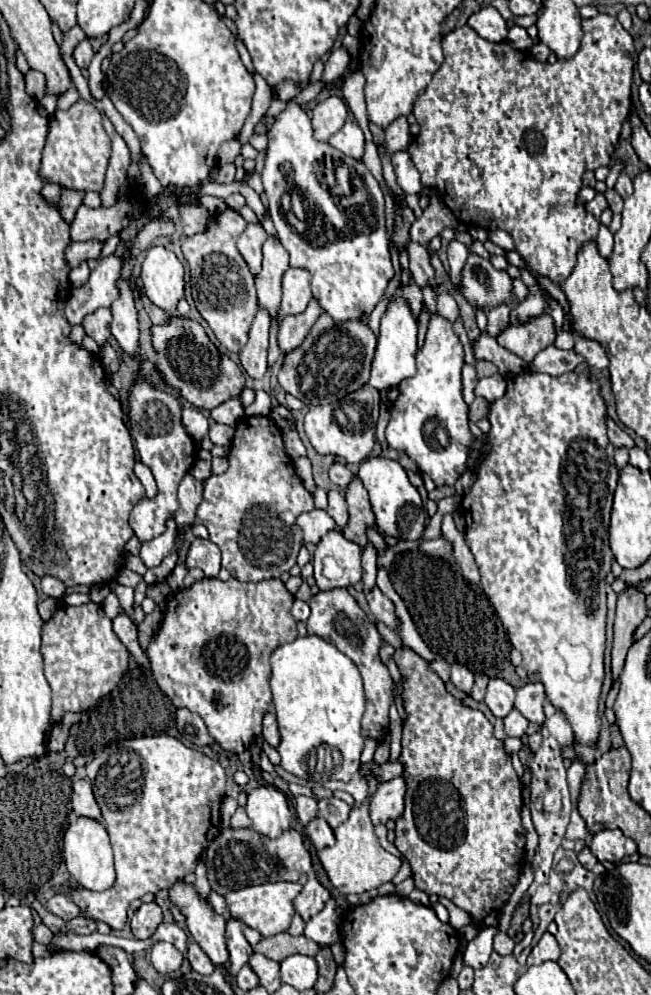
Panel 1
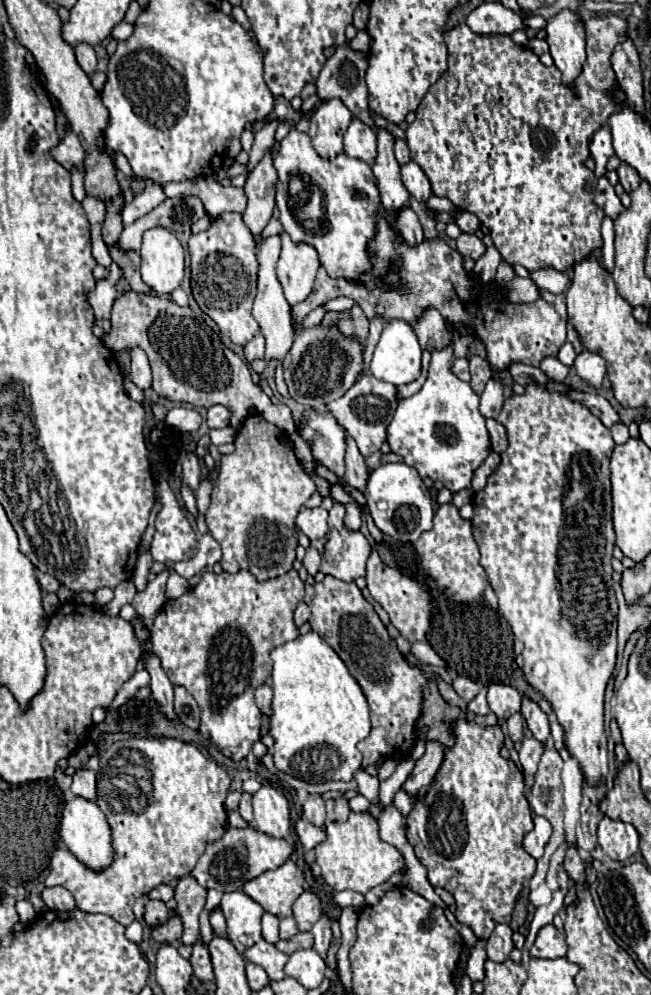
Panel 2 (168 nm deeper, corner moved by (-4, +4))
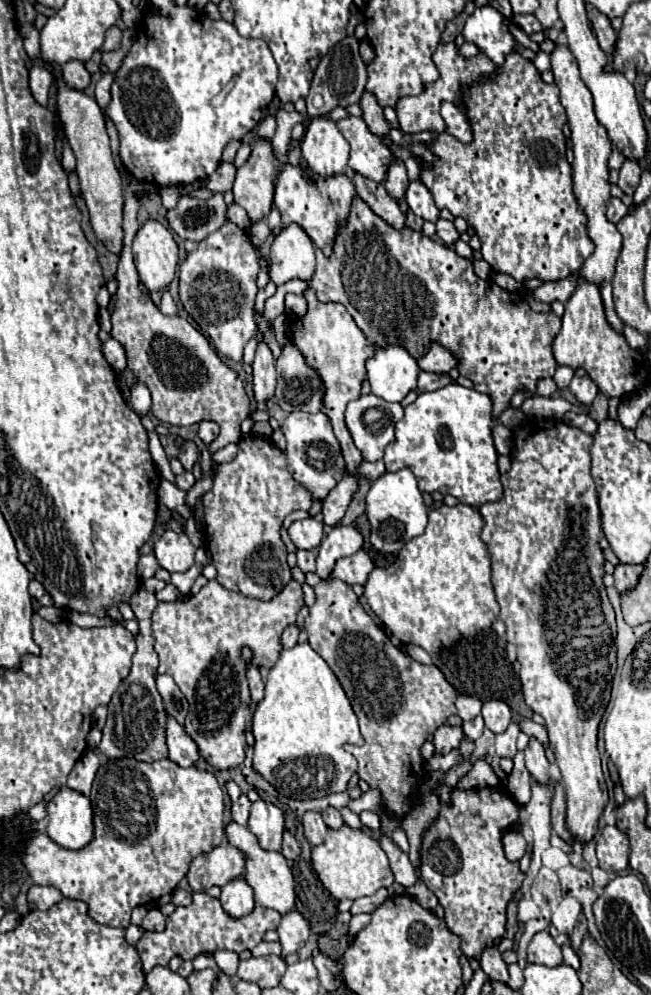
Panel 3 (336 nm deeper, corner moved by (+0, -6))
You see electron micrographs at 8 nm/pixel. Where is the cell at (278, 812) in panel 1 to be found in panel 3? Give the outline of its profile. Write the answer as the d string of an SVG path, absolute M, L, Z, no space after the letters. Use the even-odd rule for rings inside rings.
M258 800L252 804L248 828L258 838L264 850L282 850L282 832L284 832L284 814L278 806Z

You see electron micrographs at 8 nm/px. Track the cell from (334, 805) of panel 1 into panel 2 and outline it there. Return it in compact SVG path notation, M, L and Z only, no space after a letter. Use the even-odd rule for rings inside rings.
M338 798L338 800L328 800L326 802L326 810L328 810L328 818L336 820L336 822L344 822L350 814L350 806L348 800Z

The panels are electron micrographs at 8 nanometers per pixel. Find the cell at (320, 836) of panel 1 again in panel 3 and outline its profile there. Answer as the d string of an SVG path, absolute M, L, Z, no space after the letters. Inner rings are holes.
M288 830L284 832L284 842L282 842L282 854L286 860L296 860L300 856L300 844L294 838L294 834L290 834Z

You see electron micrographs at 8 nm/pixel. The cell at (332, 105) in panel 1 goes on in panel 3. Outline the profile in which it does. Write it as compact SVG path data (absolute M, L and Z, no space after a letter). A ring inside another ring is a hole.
M312 118L300 146L304 160L314 172L322 176L346 172L350 146L332 118Z

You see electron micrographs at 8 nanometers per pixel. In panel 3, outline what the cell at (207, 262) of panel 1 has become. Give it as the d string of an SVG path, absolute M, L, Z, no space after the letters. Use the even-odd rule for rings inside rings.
M224 222L222 228L212 232L198 244L198 250L190 252L180 264L180 300L186 312L200 324L200 330L214 342L220 356L242 362L242 352L246 342L256 334L254 324L254 300L256 300L256 274L258 274L258 254L248 238L248 232L232 222Z

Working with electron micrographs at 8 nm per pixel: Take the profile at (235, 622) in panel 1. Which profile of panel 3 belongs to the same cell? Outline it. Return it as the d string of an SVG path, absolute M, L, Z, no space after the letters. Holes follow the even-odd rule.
M210 580L198 594L194 596L188 596L188 598L182 598L180 602L172 602L172 604L166 604L166 602L160 602L156 612L152 614L152 632L154 632L154 650L158 652L158 658L160 658L160 666L158 666L158 674L168 674L174 678L174 682L178 684L178 688L184 692L188 704L190 704L190 712L186 716L186 724L184 724L184 730L186 734L196 742L200 754L204 756L206 762L210 762L214 768L218 770L230 770L230 768L236 768L244 762L244 756L246 756L246 722L250 720L250 692L248 692L248 680L246 680L246 660L240 656L242 654L242 648L248 646L252 650L252 664L256 668L272 668L272 664L276 662L276 656L280 656L282 652L282 632L286 626L294 624L296 622L296 614L298 610L302 608L304 604L304 596L302 596L302 586L296 582L296 580L290 580L272 600L264 602L264 600L258 600L258 598L248 598L240 592L234 592L234 590L226 590L224 586L220 586L216 580Z

